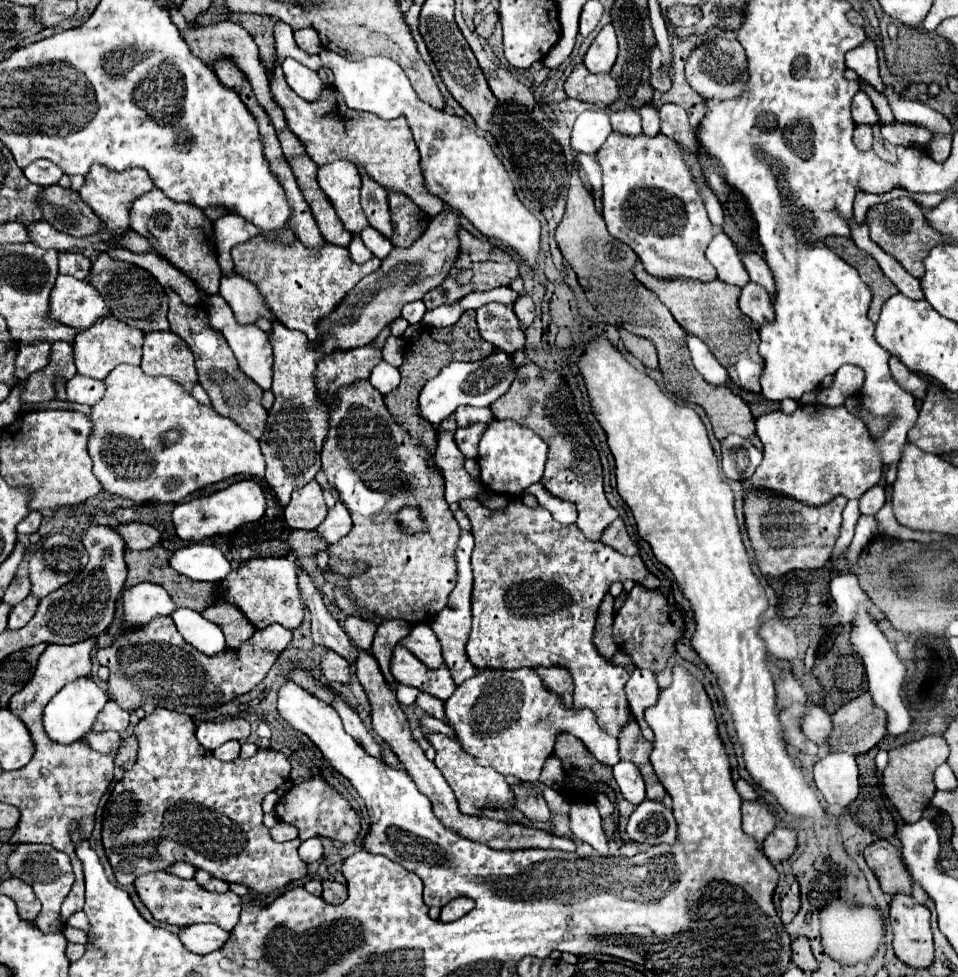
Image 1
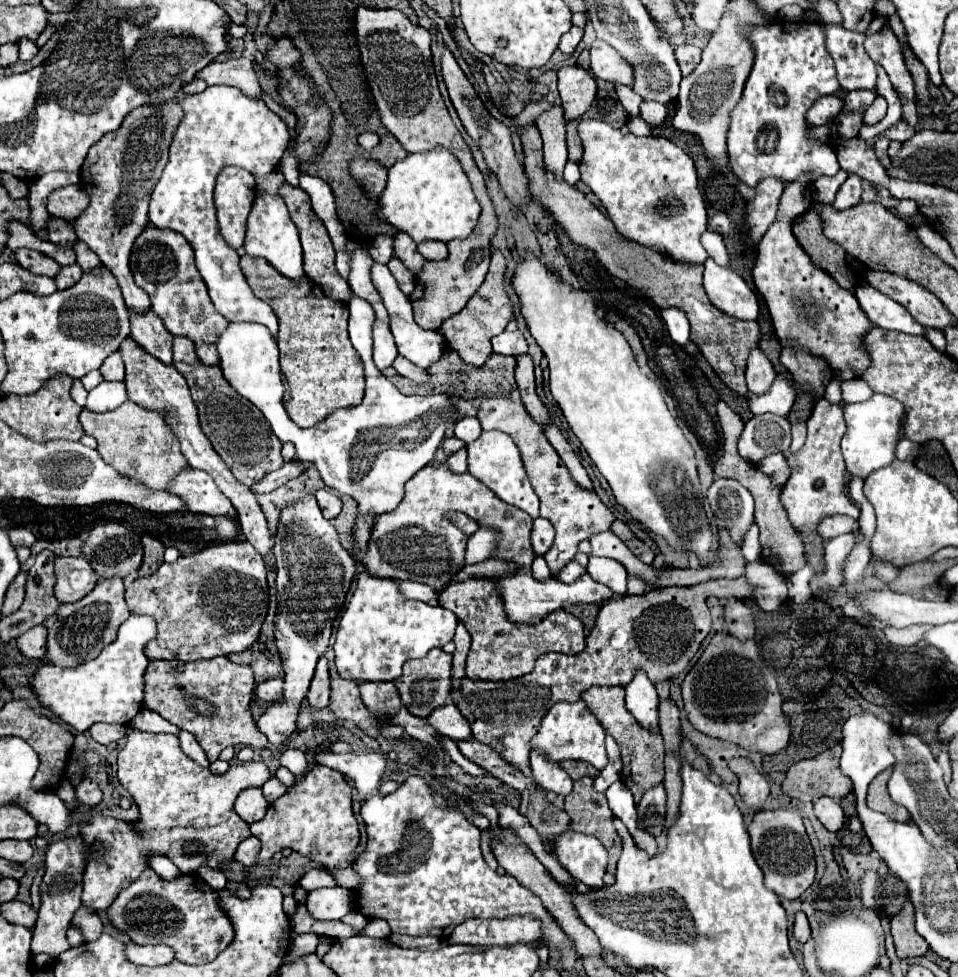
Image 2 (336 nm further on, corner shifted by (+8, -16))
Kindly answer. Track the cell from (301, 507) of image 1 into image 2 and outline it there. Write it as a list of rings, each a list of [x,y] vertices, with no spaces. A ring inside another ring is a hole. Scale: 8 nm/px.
[[[318,490],[314,496],[316,496],[318,506],[320,506],[320,510],[322,510],[326,520],[332,520],[332,518],[336,518],[340,514],[342,502],[340,502],[340,498],[332,490]]]

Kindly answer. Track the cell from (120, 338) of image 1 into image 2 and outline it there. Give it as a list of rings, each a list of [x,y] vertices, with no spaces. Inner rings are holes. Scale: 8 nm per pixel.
[[[112,352],[104,364],[100,366],[100,372],[104,376],[104,380],[124,380],[124,362],[122,362],[122,356],[120,352]]]

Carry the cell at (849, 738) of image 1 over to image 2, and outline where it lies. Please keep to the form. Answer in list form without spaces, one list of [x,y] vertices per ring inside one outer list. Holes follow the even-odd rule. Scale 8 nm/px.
[[[836,744],[810,760],[802,760],[790,766],[782,782],[784,794],[802,802],[812,802],[820,796],[846,796],[852,790],[852,780],[844,776],[838,766],[840,754],[842,744]]]

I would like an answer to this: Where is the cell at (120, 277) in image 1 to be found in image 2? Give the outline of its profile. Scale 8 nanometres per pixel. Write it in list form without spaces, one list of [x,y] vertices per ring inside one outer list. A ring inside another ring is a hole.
[[[130,312],[130,340],[142,346],[150,356],[164,364],[172,364],[172,334],[152,312]]]

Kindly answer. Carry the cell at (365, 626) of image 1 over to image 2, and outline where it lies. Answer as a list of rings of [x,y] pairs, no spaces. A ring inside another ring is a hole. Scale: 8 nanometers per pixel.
[[[358,682],[364,704],[374,716],[392,714],[402,706],[396,686],[392,682]]]

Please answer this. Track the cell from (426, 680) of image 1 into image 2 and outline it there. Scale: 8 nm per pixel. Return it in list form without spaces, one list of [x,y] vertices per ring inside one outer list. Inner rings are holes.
[[[444,704],[440,708],[436,708],[426,722],[442,736],[448,736],[452,740],[466,740],[470,738],[470,728],[468,722],[464,720],[464,716],[460,716],[460,710],[454,704]]]

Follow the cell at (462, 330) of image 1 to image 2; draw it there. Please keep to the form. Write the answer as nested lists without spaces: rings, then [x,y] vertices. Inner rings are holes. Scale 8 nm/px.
[[[446,350],[442,358],[428,368],[430,380],[426,384],[416,384],[400,374],[390,376],[388,380],[402,392],[402,394],[434,394],[434,392],[444,392],[460,398],[480,398],[480,396],[508,396],[516,388],[514,380],[514,368],[516,368],[516,358],[514,356],[502,356],[492,352],[482,368],[470,366],[454,350]]]

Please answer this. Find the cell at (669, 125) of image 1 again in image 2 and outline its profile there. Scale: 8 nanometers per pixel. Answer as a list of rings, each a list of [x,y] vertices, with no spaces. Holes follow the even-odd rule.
[[[644,102],[640,108],[640,116],[650,124],[650,126],[662,126],[668,118],[668,108],[660,102]]]

